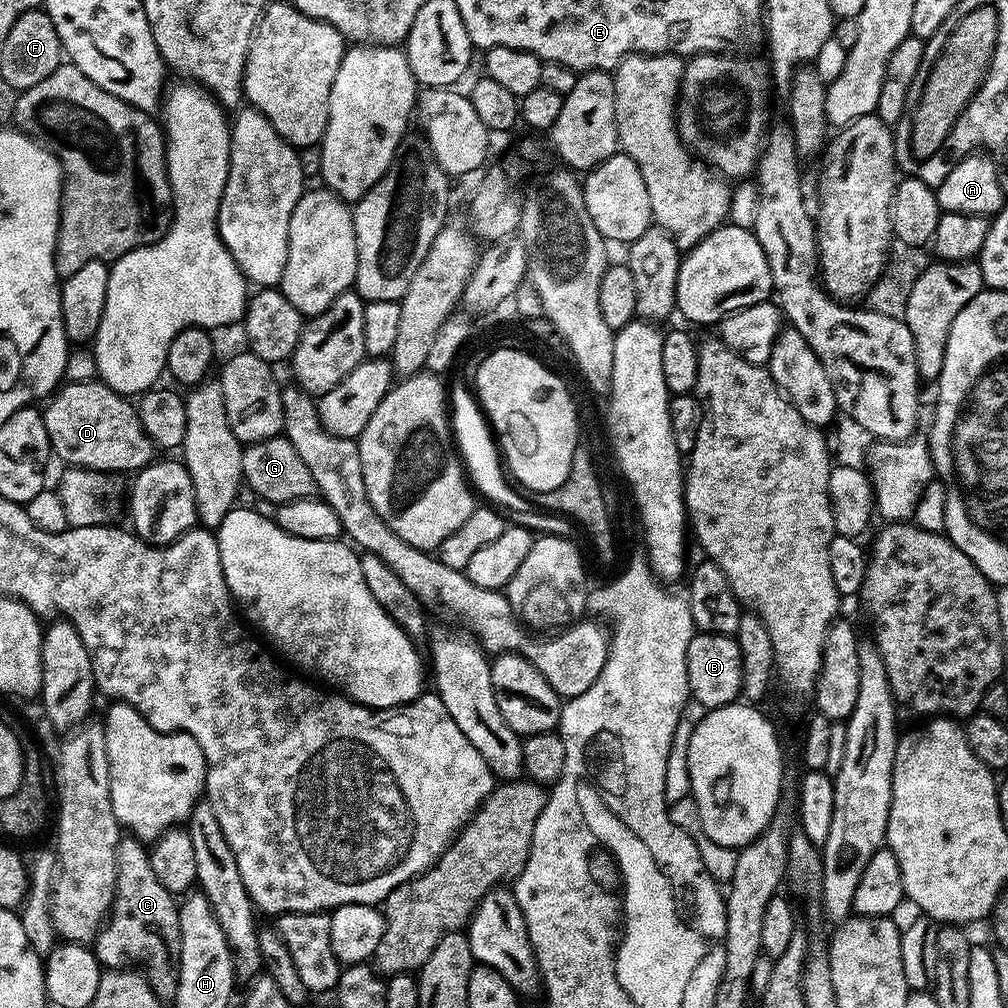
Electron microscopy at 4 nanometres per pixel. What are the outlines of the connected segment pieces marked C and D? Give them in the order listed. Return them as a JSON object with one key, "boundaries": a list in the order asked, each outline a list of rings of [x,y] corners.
{"boundaries":[[[[131,834],[121,835],[116,855],[116,893],[112,899],[112,911],[96,936],[94,951],[97,960],[108,970],[127,969],[128,960],[133,960],[136,963],[133,965],[146,970],[148,985],[161,1001],[168,1002],[175,997],[180,981],[180,913],[177,897],[158,882],[158,874],[154,874],[154,866],[150,866],[148,853],[145,841],[137,840]]],[[[87,380],[84,383],[65,383],[43,407],[43,421],[46,423],[47,437],[51,442],[51,453],[63,461],[66,466],[79,466],[105,474],[112,472],[129,472],[134,474],[148,464],[153,463],[156,447],[148,437],[141,421],[137,407],[127,398],[118,395],[108,384],[101,380]]]]}

